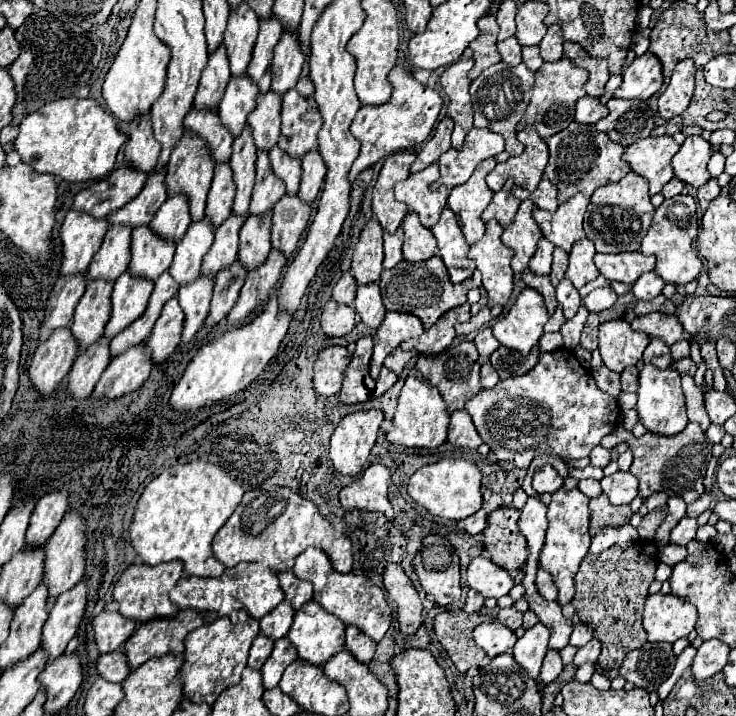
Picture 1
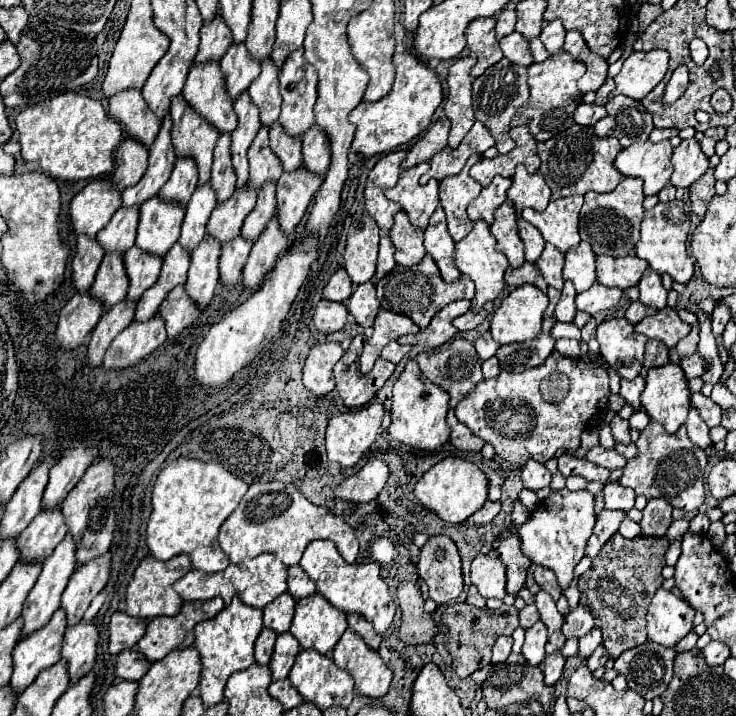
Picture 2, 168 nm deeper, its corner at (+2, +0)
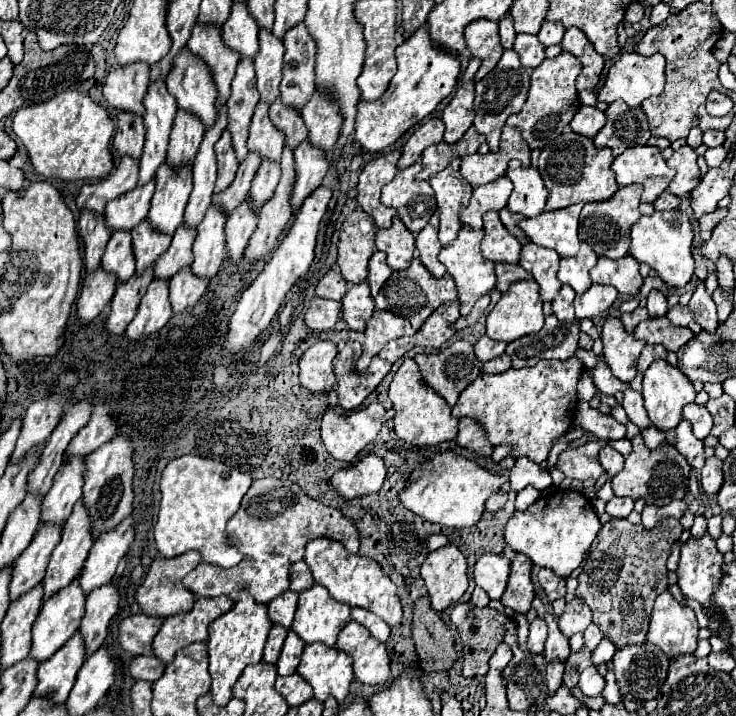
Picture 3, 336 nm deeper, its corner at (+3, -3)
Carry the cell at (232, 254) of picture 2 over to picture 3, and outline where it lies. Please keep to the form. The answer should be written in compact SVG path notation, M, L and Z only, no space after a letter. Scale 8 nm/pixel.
M245 200L241 206L235 208L235 212L229 216L229 220L225 224L227 256L231 262L241 262L243 252L249 244L249 238L255 232L255 226L257 226L257 216Z

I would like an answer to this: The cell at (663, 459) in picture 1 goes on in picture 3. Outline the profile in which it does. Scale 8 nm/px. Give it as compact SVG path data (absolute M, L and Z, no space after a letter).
M635 436L631 444L633 444L633 452L625 458L625 468L619 474L615 474L611 482L615 496L629 496L633 500L643 498L645 504L655 504L655 506L663 506L669 504L671 500L685 498L689 474L693 470L687 458L683 458L679 450L675 450L675 446L669 442L657 446L655 450L649 450L643 438Z

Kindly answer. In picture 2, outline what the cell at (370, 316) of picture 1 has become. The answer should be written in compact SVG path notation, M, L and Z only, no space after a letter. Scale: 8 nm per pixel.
M366 281L354 289L354 293L348 299L348 311L354 315L358 325L372 327L372 323L380 311L380 301L376 297L376 289L374 289L372 281Z

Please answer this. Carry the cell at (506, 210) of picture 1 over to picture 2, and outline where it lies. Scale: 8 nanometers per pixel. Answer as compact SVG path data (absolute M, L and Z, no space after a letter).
M506 177L492 179L492 183L488 187L482 187L480 195L472 203L468 203L468 209L466 209L468 217L472 221L482 219L490 225L496 207L500 207L506 201L508 187L510 187L510 179L506 179Z

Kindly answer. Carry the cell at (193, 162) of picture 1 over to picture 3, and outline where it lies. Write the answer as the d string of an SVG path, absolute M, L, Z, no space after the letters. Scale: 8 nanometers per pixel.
M181 50L175 56L173 70L167 76L167 90L175 96L177 106L195 114L205 130L215 124L217 110L215 110L215 84L211 72L199 58Z

